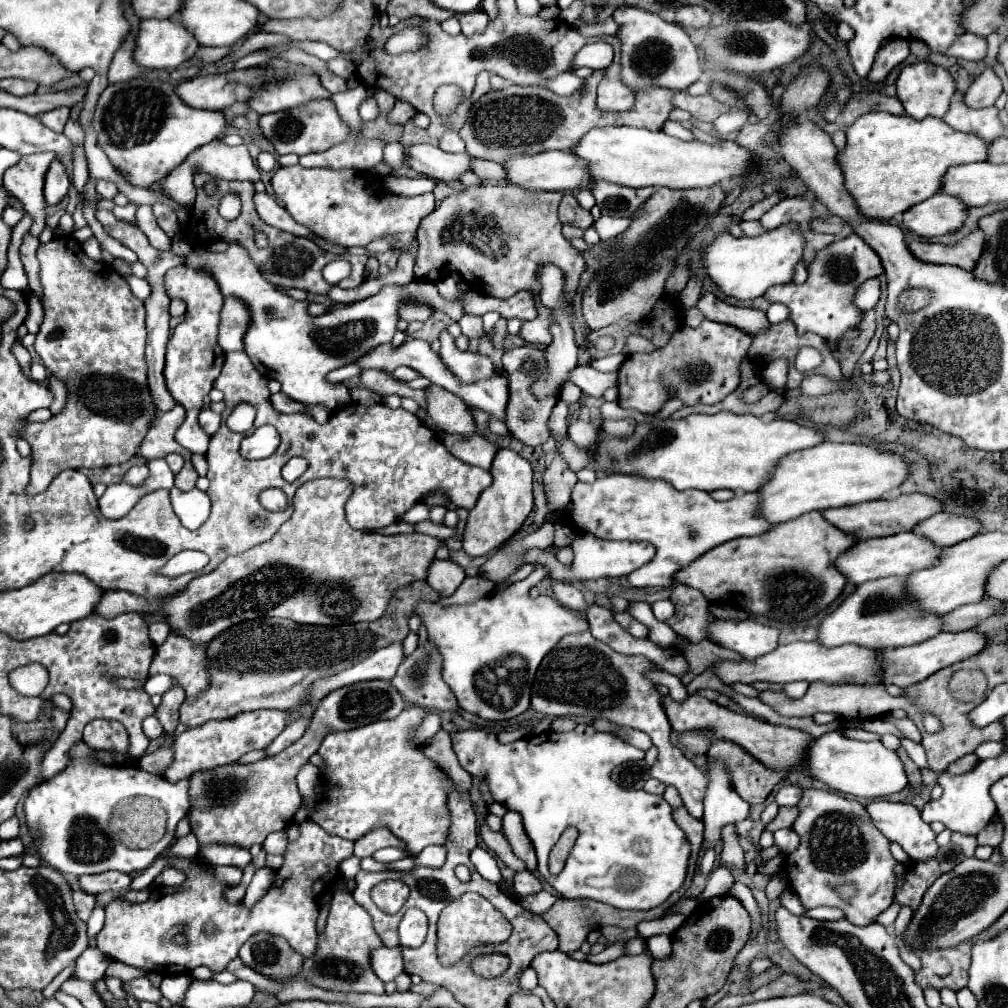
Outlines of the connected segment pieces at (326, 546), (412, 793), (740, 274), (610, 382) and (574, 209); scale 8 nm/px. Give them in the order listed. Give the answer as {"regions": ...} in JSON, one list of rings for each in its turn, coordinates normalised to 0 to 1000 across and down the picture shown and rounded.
{"regions":[[[[313,475],[302,479],[292,491],[290,513],[268,537],[226,553],[210,568],[194,572],[183,586],[163,594],[159,602],[167,610],[169,620],[194,638],[206,638],[222,624],[256,612],[282,612],[302,620],[339,620],[377,614],[395,582],[423,574],[425,561],[440,537],[419,529],[383,533],[349,525],[341,511],[341,501],[349,487],[351,481],[343,475]]],[[[403,701],[393,713],[373,715],[355,723],[331,725],[323,729],[315,743],[321,759],[317,759],[317,775],[313,779],[313,789],[300,793],[300,801],[308,805],[308,813],[315,816],[323,826],[347,834],[361,830],[373,820],[383,820],[397,834],[403,836],[409,848],[415,848],[421,840],[429,836],[440,838],[446,822],[444,789],[450,777],[433,755],[421,749],[419,739],[413,739],[409,735],[409,727],[421,715],[423,709],[425,705],[419,701]]],[[[778,221],[772,227],[760,229],[752,235],[726,235],[724,231],[712,233],[698,253],[698,269],[716,291],[730,297],[748,297],[758,293],[766,283],[784,281],[788,275],[788,265],[796,259],[798,233],[794,221]]],[[[583,362],[579,364],[571,364],[565,372],[563,372],[563,378],[573,382],[581,392],[587,392],[591,396],[597,394],[597,390],[605,384],[611,384],[611,370],[597,370],[597,368],[591,368]]],[[[562,191],[558,195],[556,219],[563,221],[563,223],[569,223],[569,225],[575,225],[575,227],[583,227],[589,221],[587,211],[581,209],[579,205],[575,205],[575,201],[571,199],[571,195],[567,191]]]]}

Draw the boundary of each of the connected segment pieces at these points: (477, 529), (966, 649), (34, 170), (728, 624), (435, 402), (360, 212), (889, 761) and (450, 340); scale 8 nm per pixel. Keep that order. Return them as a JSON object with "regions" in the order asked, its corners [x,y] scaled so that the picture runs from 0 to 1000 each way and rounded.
{"regions":[[[[494,445],[486,469],[490,477],[484,485],[476,489],[470,505],[466,507],[464,521],[460,527],[460,547],[466,553],[478,553],[500,541],[518,523],[530,501],[528,463],[520,453],[516,453],[508,445]]],[[[964,624],[964,626],[952,626],[952,628],[933,628],[911,640],[881,644],[881,646],[877,646],[877,674],[881,678],[887,678],[887,680],[899,684],[899,682],[919,674],[921,670],[929,668],[935,662],[940,662],[944,658],[966,652],[968,648],[976,646],[976,642],[980,642],[980,634],[974,628]]],[[[36,152],[22,156],[14,166],[4,172],[4,188],[18,195],[32,215],[32,233],[40,233],[46,223],[46,199],[44,199],[44,176],[54,160],[52,152]]],[[[744,612],[740,616],[712,614],[704,620],[702,628],[706,632],[704,636],[734,648],[736,654],[740,654],[740,656],[748,656],[750,652],[770,644],[772,630],[774,630],[774,626],[770,622],[756,620],[748,612]]],[[[425,382],[423,384],[425,392],[425,412],[431,416],[433,426],[440,430],[452,430],[452,432],[470,432],[472,422],[466,410],[466,404],[456,398],[450,390],[444,390],[437,386],[435,382]]],[[[298,164],[274,168],[270,174],[270,188],[286,211],[298,223],[310,227],[315,235],[341,245],[363,245],[373,235],[389,233],[395,237],[393,247],[397,251],[413,251],[415,223],[419,215],[429,211],[433,199],[429,191],[413,195],[387,195],[381,189],[373,189],[371,178],[367,180],[367,176],[359,176],[351,168],[302,168]]],[[[829,725],[815,729],[804,739],[800,751],[800,769],[819,777],[827,785],[835,785],[847,791],[863,791],[863,793],[891,787],[901,779],[897,759],[889,745],[879,743],[873,735],[857,737],[857,735],[841,733]]],[[[444,328],[437,330],[437,340],[437,354],[440,362],[444,362],[444,366],[448,366],[452,374],[456,374],[456,378],[468,380],[492,372],[492,368],[488,366],[488,358],[484,354],[468,348],[456,348],[450,342],[450,334]]]]}

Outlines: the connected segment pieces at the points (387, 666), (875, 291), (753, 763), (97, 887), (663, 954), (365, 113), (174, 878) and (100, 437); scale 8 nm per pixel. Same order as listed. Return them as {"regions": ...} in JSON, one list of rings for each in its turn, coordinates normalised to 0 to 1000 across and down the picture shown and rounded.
{"regions":[[[[389,638],[385,642],[379,642],[377,646],[369,648],[367,652],[363,652],[361,656],[353,658],[351,662],[337,666],[335,670],[317,674],[310,680],[310,686],[306,689],[308,697],[315,697],[321,689],[325,689],[331,684],[349,680],[349,678],[357,678],[357,676],[365,676],[365,674],[381,674],[387,676],[393,670],[395,660],[401,654],[401,646],[399,646],[399,638]]],[[[861,277],[859,281],[853,283],[853,287],[849,287],[849,293],[845,299],[853,309],[861,309],[861,307],[867,307],[871,297],[873,297],[873,279]]],[[[718,733],[706,737],[702,751],[718,753],[722,757],[724,773],[734,791],[742,797],[758,797],[768,779],[776,775],[776,767],[764,765],[740,743],[734,743],[734,739]]],[[[115,864],[97,866],[97,868],[83,868],[83,870],[79,870],[79,880],[91,888],[97,888],[103,884],[121,886],[129,880],[129,868],[115,866]]],[[[649,928],[643,932],[643,941],[649,951],[663,951],[667,947],[667,934],[663,928]]],[[[365,96],[365,98],[359,100],[359,104],[357,104],[357,116],[359,116],[359,120],[369,120],[369,118],[375,116],[375,104],[373,104],[373,100],[369,96]]],[[[163,862],[163,864],[153,872],[153,878],[171,878],[171,880],[175,880],[175,878],[179,878],[183,872],[185,872],[185,870],[183,870],[181,864],[177,864],[177,862]]],[[[71,233],[54,235],[48,241],[40,241],[36,255],[40,259],[42,303],[46,313],[34,344],[44,364],[67,384],[67,402],[46,420],[30,420],[22,430],[32,443],[34,455],[30,478],[26,483],[30,491],[42,489],[60,467],[107,463],[129,457],[155,412],[155,402],[151,402],[151,392],[147,390],[143,358],[145,307],[143,301],[131,293],[127,279],[101,259],[89,257],[81,249],[79,239],[75,239]]]]}

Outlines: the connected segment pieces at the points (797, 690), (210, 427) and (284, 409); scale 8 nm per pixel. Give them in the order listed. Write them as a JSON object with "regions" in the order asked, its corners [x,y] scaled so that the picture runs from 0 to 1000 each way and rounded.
{"regions":[[[[790,676],[790,678],[782,678],[782,680],[778,680],[780,689],[786,691],[786,693],[796,691],[796,689],[800,688],[800,684],[802,684],[802,678],[798,678],[798,676]]],[[[202,404],[198,410],[198,422],[206,432],[212,432],[218,424],[218,410],[212,410],[208,404]]],[[[274,390],[274,392],[270,392],[268,398],[270,399],[270,402],[272,402],[272,406],[276,406],[278,410],[304,410],[304,404],[302,404],[300,400],[290,398],[290,396],[288,396],[286,392],[282,392],[282,390]]]]}

